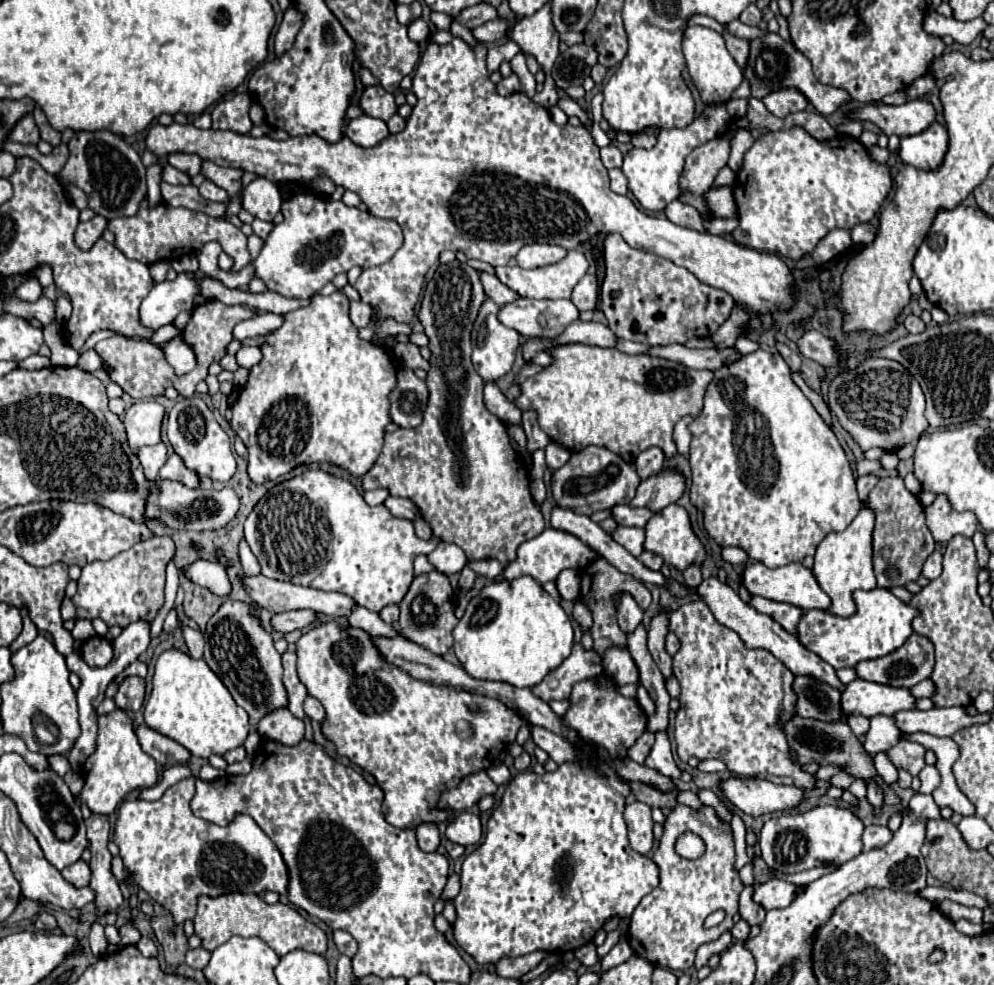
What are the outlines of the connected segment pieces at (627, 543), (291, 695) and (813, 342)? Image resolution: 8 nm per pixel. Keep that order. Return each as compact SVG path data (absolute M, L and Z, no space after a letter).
M618 526L612 534L612 540L622 544L632 556L640 556L642 554L642 544L644 544L644 528L626 528L626 526Z
M284 652L282 654L282 666L284 666L284 686L288 690L288 710L294 716L298 716L300 720L304 720L306 714L302 710L302 702L308 696L308 692L306 692L304 684L296 676L296 654Z
M806 330L796 340L796 346L798 346L802 356L812 358L812 360L816 360L822 366L830 366L830 364L834 364L838 360L838 356L834 352L834 346L832 346L832 340L822 336L816 330Z

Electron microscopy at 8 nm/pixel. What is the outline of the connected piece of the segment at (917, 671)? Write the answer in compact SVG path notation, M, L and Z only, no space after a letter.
M916 634L916 644L920 646L920 654L910 654L908 644L904 644L888 656L858 662L854 666L856 676L868 682L886 684L894 688L912 688L914 684L930 678L934 668L932 642Z

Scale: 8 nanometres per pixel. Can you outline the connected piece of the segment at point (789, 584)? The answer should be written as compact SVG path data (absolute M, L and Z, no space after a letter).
M760 562L746 564L742 582L744 582L746 590L748 590L752 596L762 596L762 598L776 600L776 602L788 602L788 604L794 604L794 606L798 606L798 608L802 608L802 610L812 610L812 608L826 610L826 608L830 606L830 598L828 598L826 592L818 586L812 570L804 568L804 566L798 564L798 562L780 566L780 568L766 568L766 566L760 564Z

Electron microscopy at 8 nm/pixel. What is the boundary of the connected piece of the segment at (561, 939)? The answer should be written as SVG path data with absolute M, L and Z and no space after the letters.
M560 764L556 772L552 774L536 774L532 770L528 772L520 772L516 778L510 780L502 800L498 802L498 806L492 812L492 818L488 820L486 826L486 838L484 842L466 856L466 860L462 862L462 890L460 894L454 898L454 906L456 906L456 914L458 920L454 922L454 938L456 942L480 964L496 964L502 956L522 956L522 954L530 954L530 952L538 952L538 950L546 950L546 952L574 952L580 946L592 942L594 934L604 926L606 920L610 920L612 916L630 916L634 912L634 908L640 904L640 900L650 894L660 880L660 872L658 866L654 864L652 858L642 856L638 852L634 852L628 844L626 838L626 824L622 818L624 812L624 800L628 796L628 786L614 774L614 770L608 764L598 764L592 772L590 766L582 766L582 764Z

